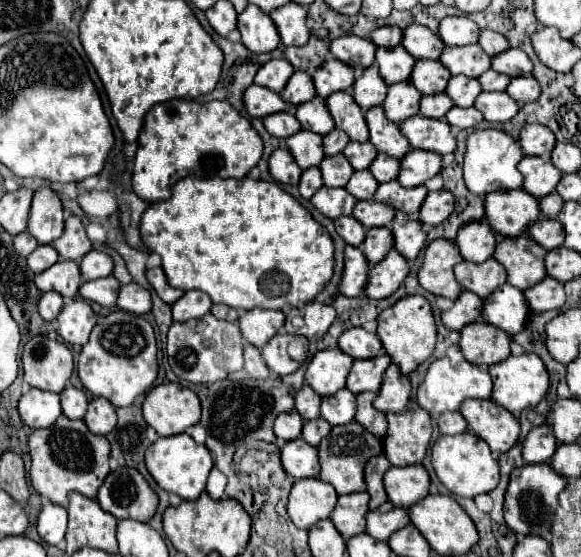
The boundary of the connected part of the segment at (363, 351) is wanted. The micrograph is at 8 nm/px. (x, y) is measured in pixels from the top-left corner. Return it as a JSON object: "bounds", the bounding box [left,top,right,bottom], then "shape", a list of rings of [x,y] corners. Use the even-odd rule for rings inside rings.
{"bounds":[339,328,383,358],"shape":[[[351,328],[339,338],[339,348],[353,358],[373,358],[383,350],[383,344],[377,334],[365,328]]]}

